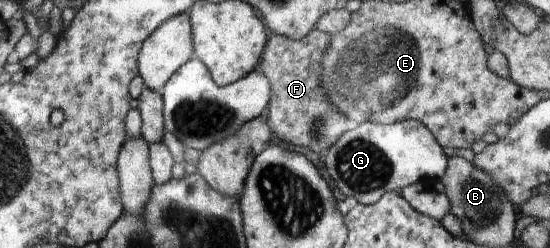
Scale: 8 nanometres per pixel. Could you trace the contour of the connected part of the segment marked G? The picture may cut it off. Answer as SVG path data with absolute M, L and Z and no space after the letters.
M414 119L392 124L374 124L368 120L340 136L340 140L324 154L326 170L340 192L356 198L363 205L374 204L384 193L400 192L420 180L442 180L449 159L430 130Z

